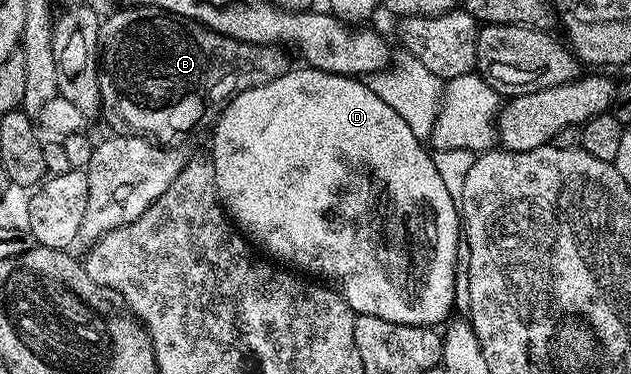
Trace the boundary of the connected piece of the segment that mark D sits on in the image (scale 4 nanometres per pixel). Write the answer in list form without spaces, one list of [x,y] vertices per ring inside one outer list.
[[[292,67],[281,78],[273,78],[273,82],[265,82],[265,86],[236,92],[228,100],[227,107],[218,113],[213,124],[215,133],[211,136],[209,155],[215,171],[215,189],[219,195],[219,203],[237,225],[238,231],[256,249],[264,248],[259,250],[268,257],[276,261],[284,260],[279,262],[296,269],[304,268],[299,269],[304,273],[316,272],[319,275],[316,277],[319,278],[327,275],[326,279],[358,315],[385,318],[385,322],[394,324],[442,325],[452,315],[455,307],[454,266],[457,264],[457,246],[461,235],[461,209],[445,188],[434,165],[432,153],[425,147],[424,141],[419,140],[413,130],[409,130],[405,118],[401,118],[401,114],[397,114],[393,106],[381,102],[381,98],[373,94],[370,83],[353,76],[338,76],[316,68],[298,67]]]

